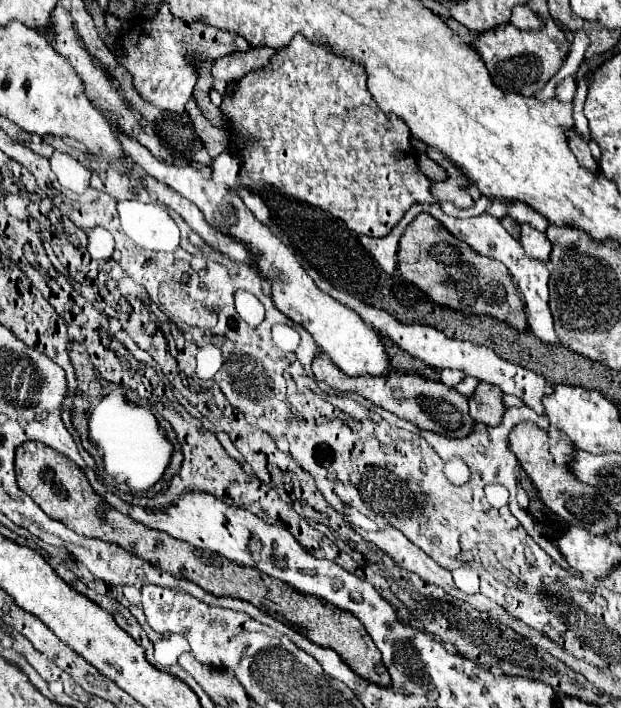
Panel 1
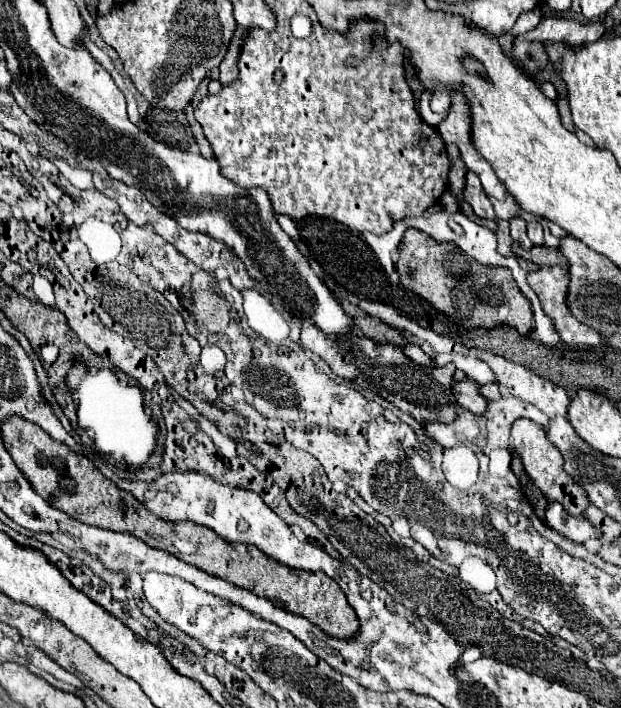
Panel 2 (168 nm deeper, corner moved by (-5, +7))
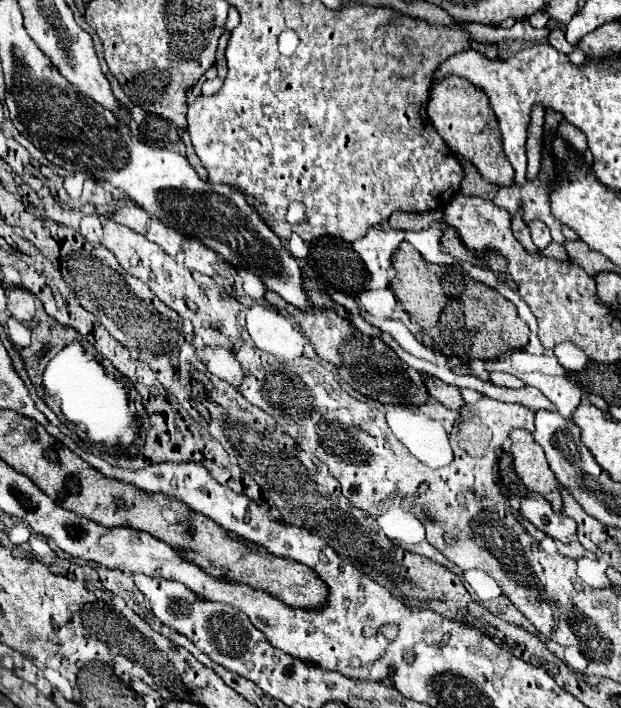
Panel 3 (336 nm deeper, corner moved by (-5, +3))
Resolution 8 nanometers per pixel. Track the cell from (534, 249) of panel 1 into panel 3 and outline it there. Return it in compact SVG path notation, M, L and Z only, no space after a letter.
M532 221L532 223L528 223L528 227L530 227L530 235L532 235L534 245L538 249L546 249L550 245L550 241L552 241L548 227L542 221Z

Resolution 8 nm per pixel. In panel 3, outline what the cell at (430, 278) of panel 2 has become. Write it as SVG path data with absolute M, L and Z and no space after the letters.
M406 241L400 243L392 267L396 273L390 281L390 289L396 299L410 319L420 325L422 333L434 341L434 347L448 359L456 357L468 365L474 359L496 359L502 351L524 349L528 345L530 331L516 315L516 307L508 301L506 317L506 299L500 297L500 293L494 293L494 289L462 275L460 269L428 265Z

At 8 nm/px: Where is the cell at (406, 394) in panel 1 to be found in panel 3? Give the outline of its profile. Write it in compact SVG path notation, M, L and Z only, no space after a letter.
M286 305L286 311L296 319L300 331L310 339L318 357L322 357L328 363L334 363L338 375L358 393L372 397L380 403L392 403L392 405L426 403L428 391L424 389L422 375L416 369L406 367L406 363L400 361L400 357L390 347L386 347L378 337L362 335L348 319L336 315L330 309L314 307L312 311L310 309L300 311L292 305Z

